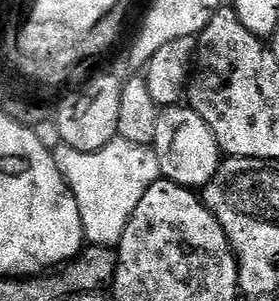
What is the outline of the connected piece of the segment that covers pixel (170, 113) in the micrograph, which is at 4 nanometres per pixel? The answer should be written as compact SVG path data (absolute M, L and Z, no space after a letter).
M185 104L162 109L159 124L155 124L155 140L151 148L157 153L161 178L190 188L205 187L223 161L221 145L215 140L211 128L203 124L203 116L199 116Z

